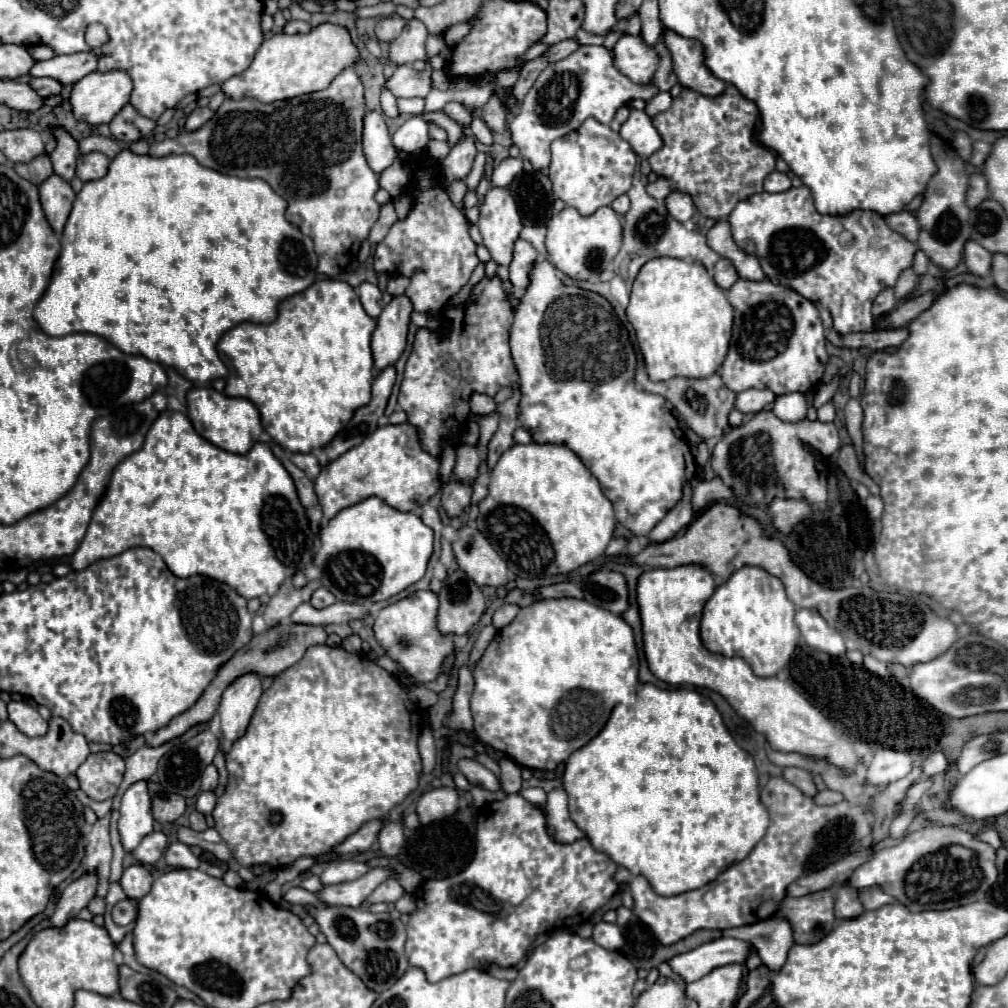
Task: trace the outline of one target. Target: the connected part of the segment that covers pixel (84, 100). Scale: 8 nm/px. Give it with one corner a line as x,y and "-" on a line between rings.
91,72
75,82
69,104
77,120
91,126
109,124
113,116
129,102
133,82
125,72

